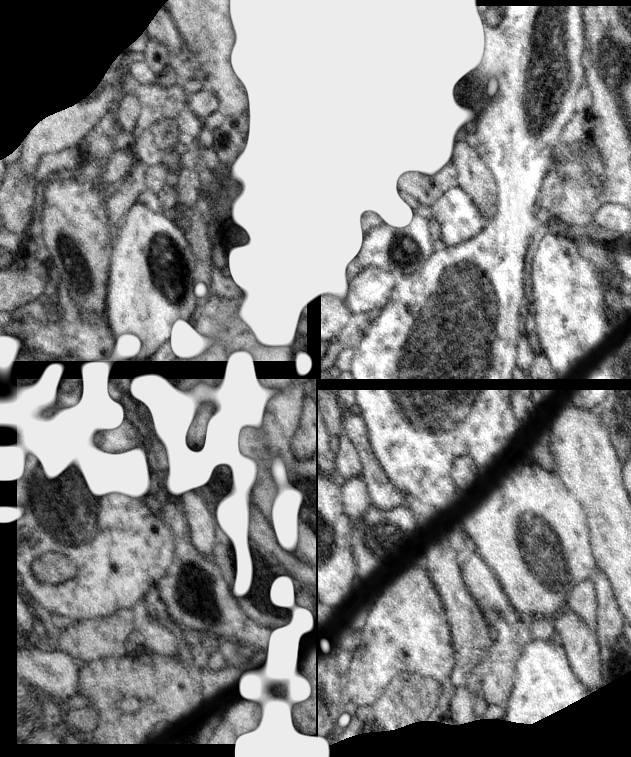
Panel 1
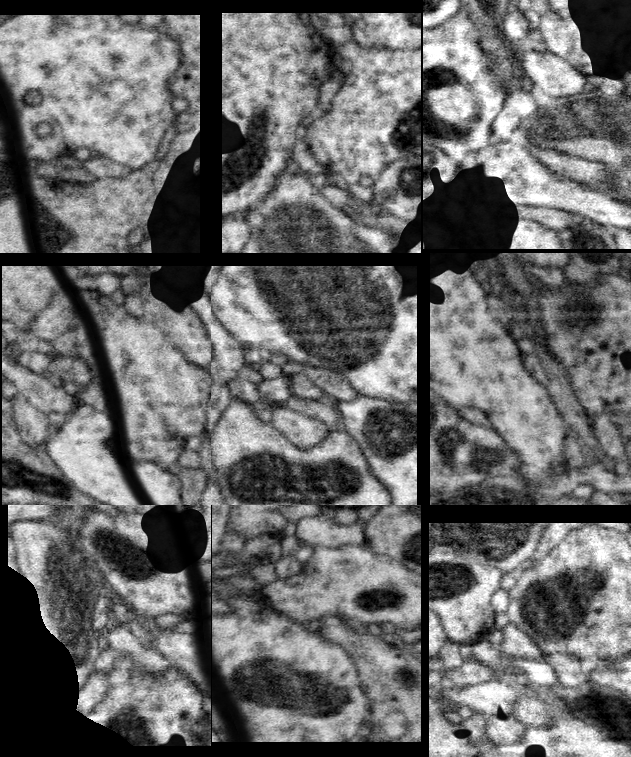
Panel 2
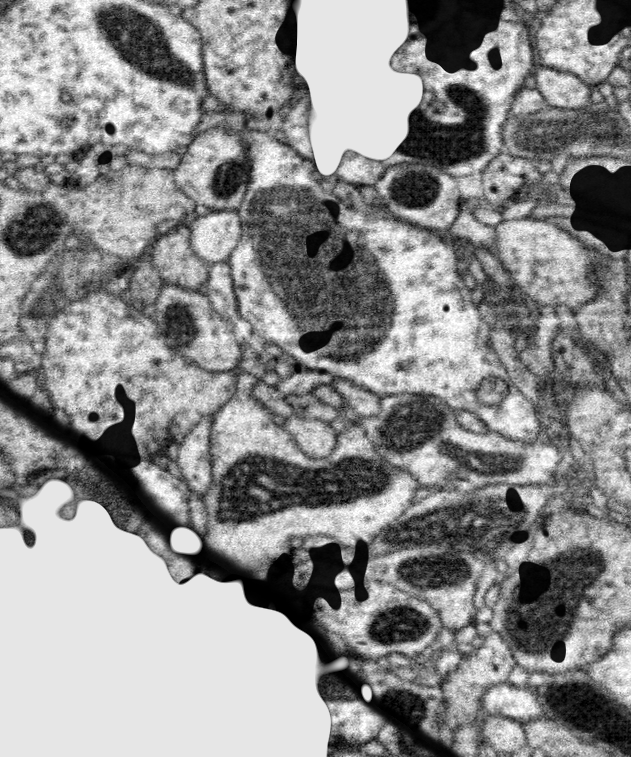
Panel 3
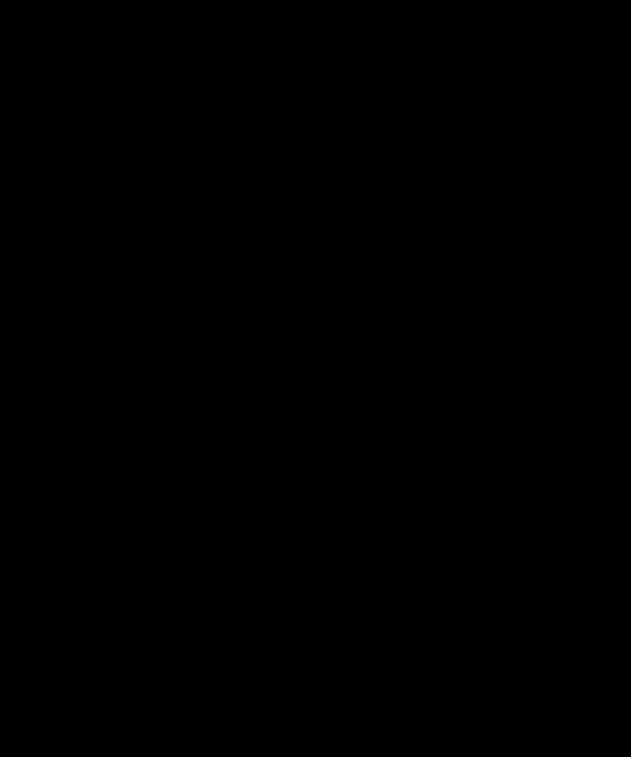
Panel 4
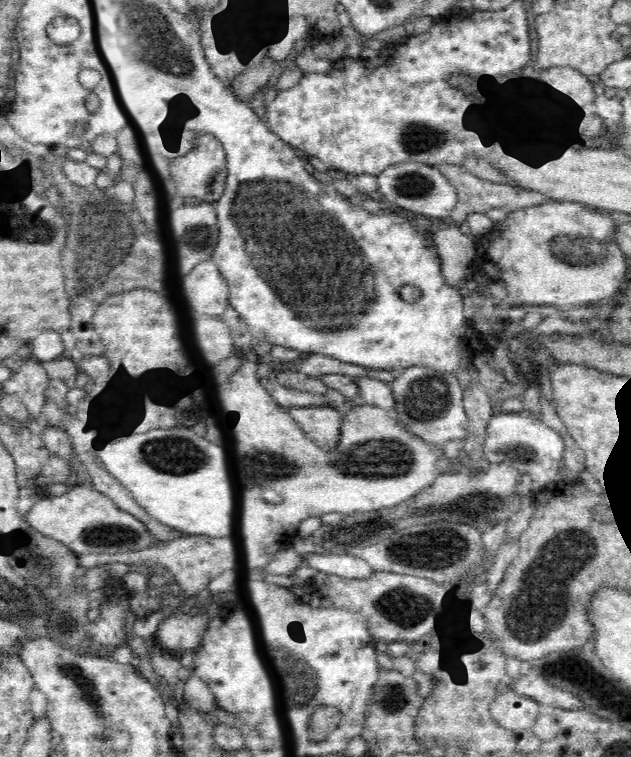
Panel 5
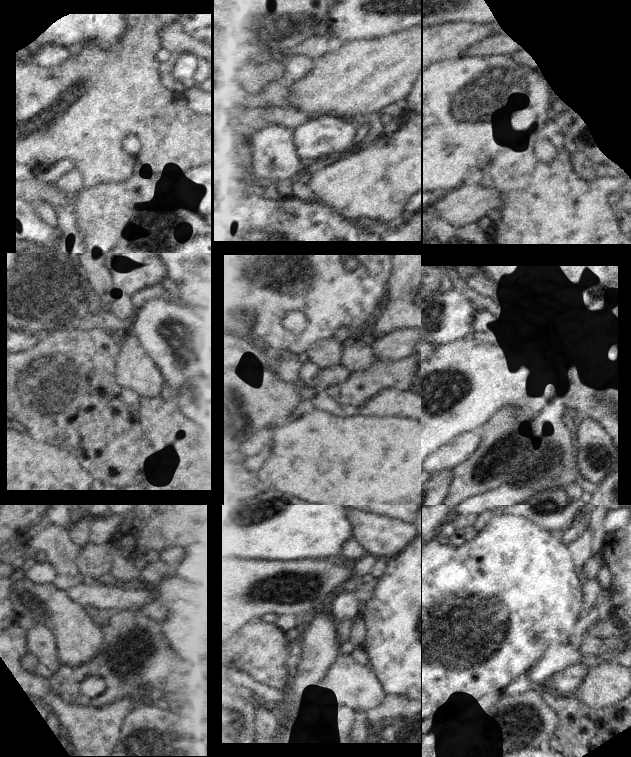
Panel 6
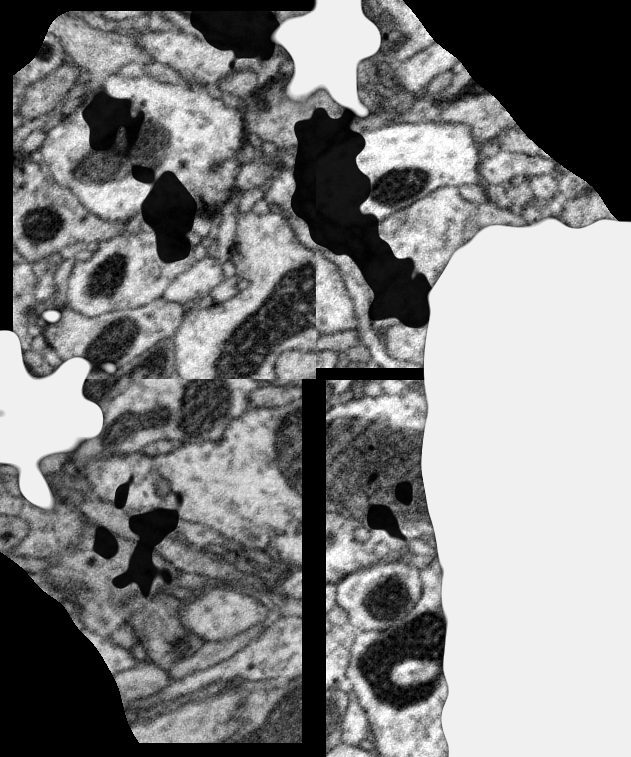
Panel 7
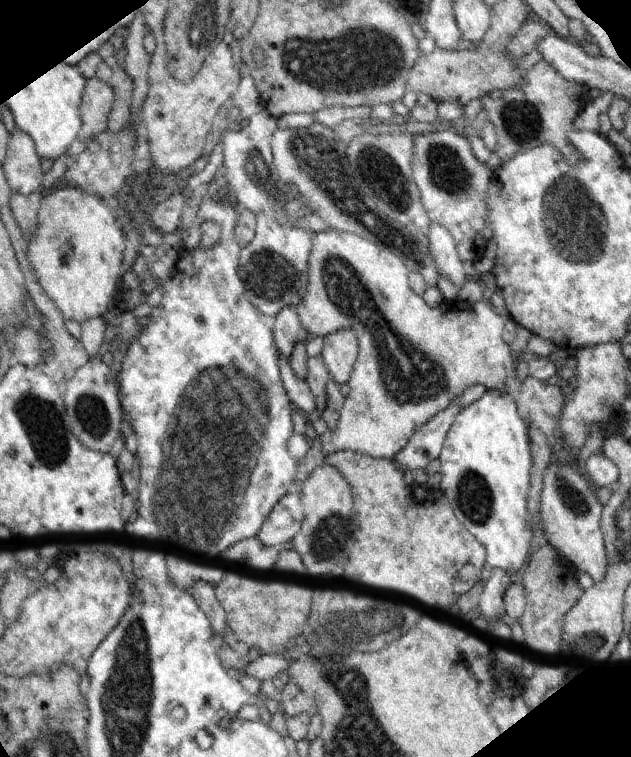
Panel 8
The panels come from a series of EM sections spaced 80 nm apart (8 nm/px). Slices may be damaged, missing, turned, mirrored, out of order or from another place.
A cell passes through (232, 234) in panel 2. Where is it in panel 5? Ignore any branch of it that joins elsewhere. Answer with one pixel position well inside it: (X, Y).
(191, 235)

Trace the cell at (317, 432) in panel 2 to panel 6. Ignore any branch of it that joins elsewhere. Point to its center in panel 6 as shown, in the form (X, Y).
(391, 402)

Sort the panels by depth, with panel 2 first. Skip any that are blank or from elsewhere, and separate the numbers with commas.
2, 7, 3, 8, 5, 1, 6

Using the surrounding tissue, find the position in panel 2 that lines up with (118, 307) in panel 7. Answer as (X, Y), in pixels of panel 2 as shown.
(404, 569)

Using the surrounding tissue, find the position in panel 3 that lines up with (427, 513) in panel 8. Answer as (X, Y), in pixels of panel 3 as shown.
(138, 429)

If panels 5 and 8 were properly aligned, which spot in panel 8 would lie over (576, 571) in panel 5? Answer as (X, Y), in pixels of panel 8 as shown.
(322, 46)

